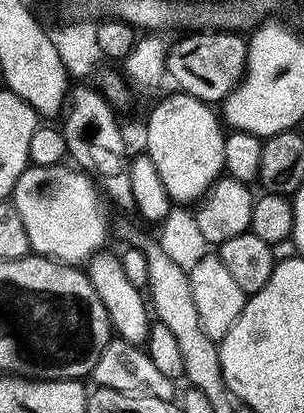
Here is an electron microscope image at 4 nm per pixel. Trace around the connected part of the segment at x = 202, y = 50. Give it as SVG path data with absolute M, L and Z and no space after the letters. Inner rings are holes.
M200 30L183 35L186 37L167 49L167 77L174 80L179 91L209 104L221 103L245 75L247 41L238 35L230 30Z

